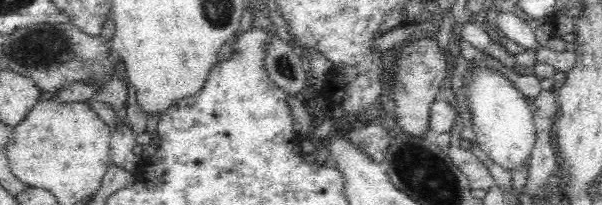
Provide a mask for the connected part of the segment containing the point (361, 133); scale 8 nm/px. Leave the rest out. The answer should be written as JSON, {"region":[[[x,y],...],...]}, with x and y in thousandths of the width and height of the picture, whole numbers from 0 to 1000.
{"region":[[[628,595],[585,629],[575,663],[595,732],[601,732],[615,780],[635,810],[640,780],[643,707],[646,702],[648,649]]]}

